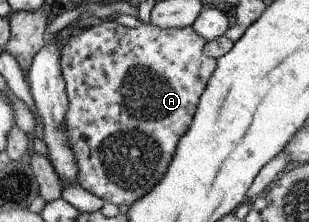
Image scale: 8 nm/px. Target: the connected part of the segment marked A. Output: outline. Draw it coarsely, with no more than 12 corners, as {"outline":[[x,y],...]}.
{"outline":[[191,26],[60,49],[78,184],[163,176],[216,59]]}

